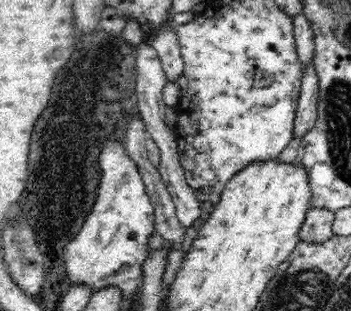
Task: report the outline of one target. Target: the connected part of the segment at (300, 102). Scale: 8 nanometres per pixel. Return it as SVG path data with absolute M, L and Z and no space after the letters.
M313 59L304 67L302 82L297 99L293 137L303 137L314 125L318 117L319 76Z

